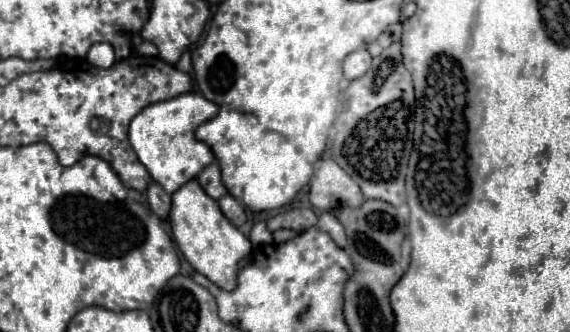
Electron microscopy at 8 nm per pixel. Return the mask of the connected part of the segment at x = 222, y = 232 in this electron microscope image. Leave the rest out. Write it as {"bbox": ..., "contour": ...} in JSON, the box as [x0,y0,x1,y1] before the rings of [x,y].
{"bbox":[169,179,251,291],"contour":[[[195,179],[173,193],[169,221],[175,243],[179,251],[185,255],[185,259],[193,265],[193,269],[205,275],[209,281],[217,283],[217,287],[221,287],[223,291],[233,291],[233,287],[237,287],[239,261],[247,253],[251,253],[251,243],[235,225],[231,225],[223,217],[217,201],[205,195],[205,191],[199,187]]]}

